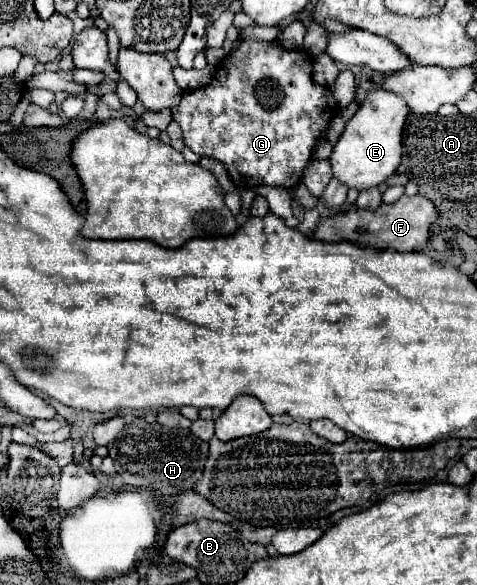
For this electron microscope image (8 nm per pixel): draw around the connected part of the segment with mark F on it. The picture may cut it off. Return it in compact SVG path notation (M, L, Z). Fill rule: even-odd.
M402 195L396 203L382 203L376 211L362 211L352 209L342 215L334 215L326 219L316 231L314 237L330 243L358 243L358 245L370 245L374 249L396 249L396 251L422 251L428 243L430 227L438 221L438 209L432 201L428 201L422 195Z

